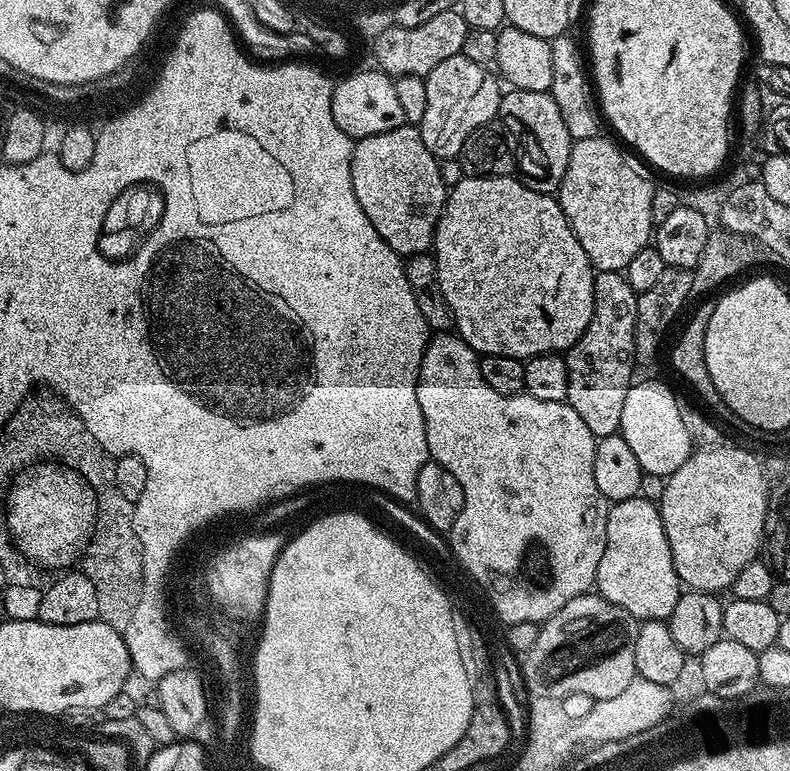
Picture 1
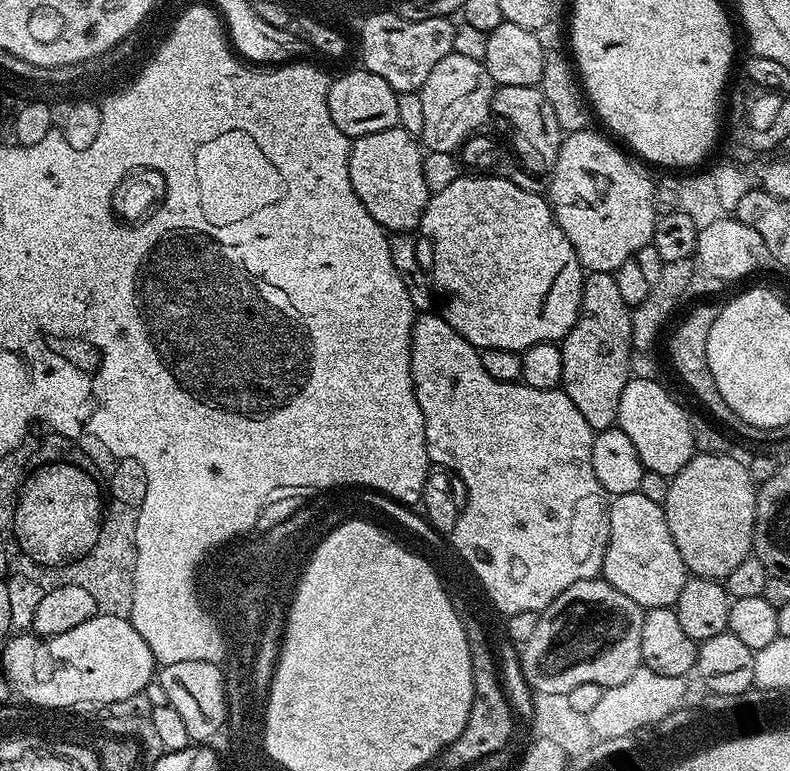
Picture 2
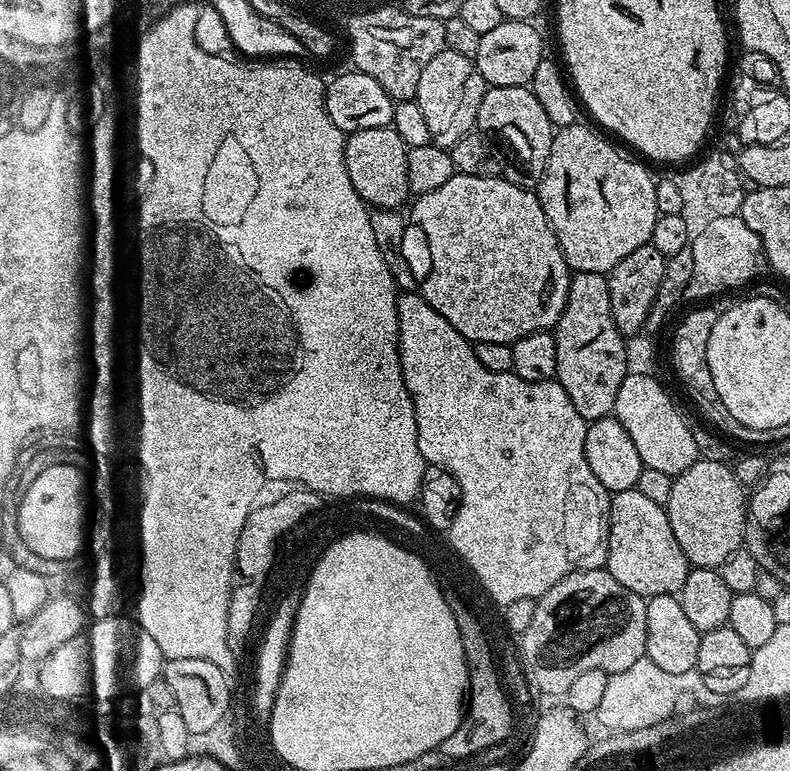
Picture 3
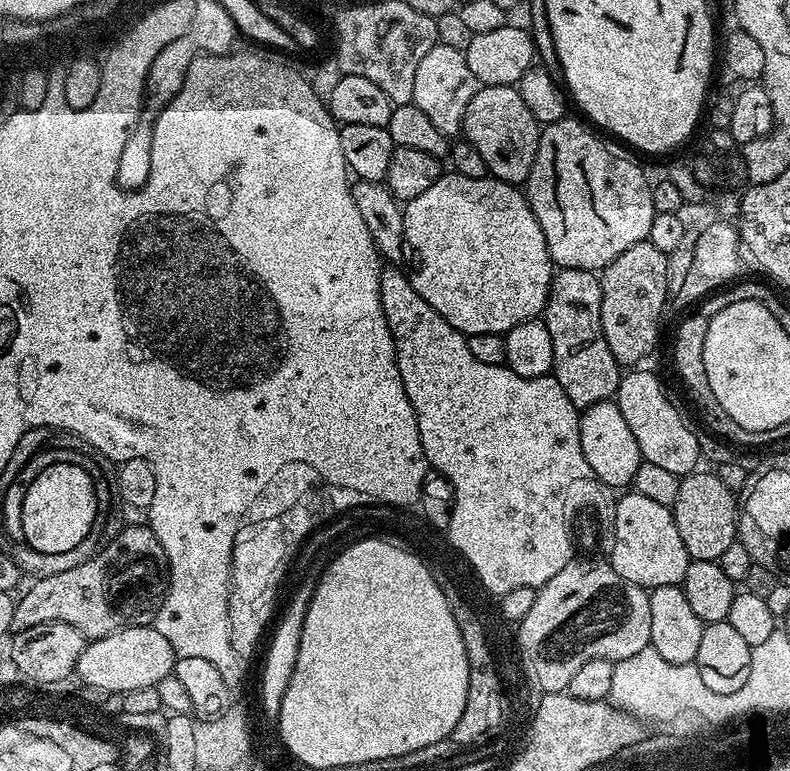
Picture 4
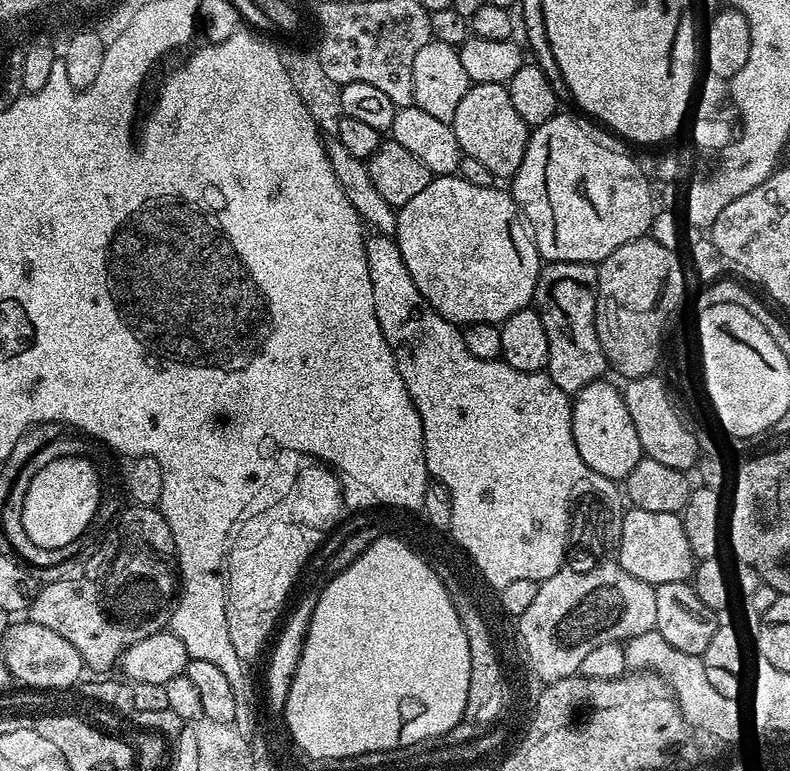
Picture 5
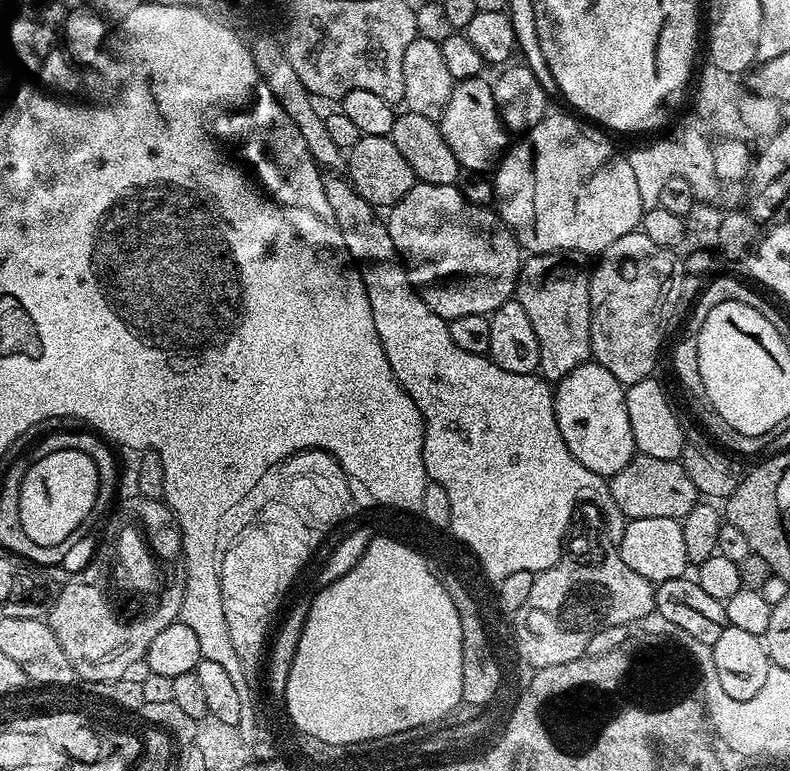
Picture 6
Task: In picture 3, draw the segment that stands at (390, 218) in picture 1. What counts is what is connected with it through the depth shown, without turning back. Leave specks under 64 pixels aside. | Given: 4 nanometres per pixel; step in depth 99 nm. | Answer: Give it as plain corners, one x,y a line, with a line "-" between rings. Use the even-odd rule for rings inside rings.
374,126
374,130
358,130
347,133
344,141
344,161
346,174
350,174
350,182
354,190
364,199
365,204
373,209
387,208
400,210
409,203
408,175
406,162
408,161
409,146
402,142
398,130
390,126

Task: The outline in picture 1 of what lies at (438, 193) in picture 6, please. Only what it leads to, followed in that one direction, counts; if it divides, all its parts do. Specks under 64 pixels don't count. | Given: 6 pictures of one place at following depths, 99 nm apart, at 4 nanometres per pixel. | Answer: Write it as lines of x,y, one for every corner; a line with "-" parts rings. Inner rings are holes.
465,175
463,180
451,185
448,201
444,204
442,214
438,218
431,251
436,257
436,286
442,290
442,298
446,298
446,306
452,315
455,335
464,339
480,356
506,354
506,358
526,361
532,356
541,356
547,352
564,354
574,346
574,342
578,342
578,338
582,338
586,326
590,326
590,318
594,314
596,272
590,258
586,258
586,250
582,250
582,242
578,242
559,199
555,195
534,190
531,183
523,184
516,176

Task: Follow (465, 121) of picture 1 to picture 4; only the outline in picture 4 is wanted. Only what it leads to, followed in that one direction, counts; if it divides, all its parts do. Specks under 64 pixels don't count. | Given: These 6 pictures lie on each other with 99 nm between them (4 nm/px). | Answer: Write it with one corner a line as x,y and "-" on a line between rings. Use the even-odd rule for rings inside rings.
438,42
430,54
422,58
414,74
412,103
418,106
418,110
422,110
422,114
426,114
426,118
430,118
430,122
434,122
434,126
438,126
438,130
442,130
444,136
452,138
464,127
466,106
470,106
470,98
474,98
477,87
470,66
466,66
463,52

